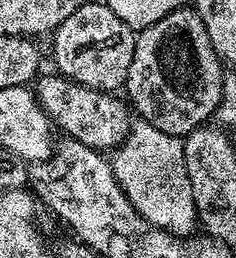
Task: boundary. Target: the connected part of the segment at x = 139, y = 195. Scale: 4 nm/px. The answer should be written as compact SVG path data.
M145 121L131 122L130 131L121 145L113 148L110 167L122 192L153 227L179 237L190 237L199 226L192 189L186 181L182 139L169 135Z

